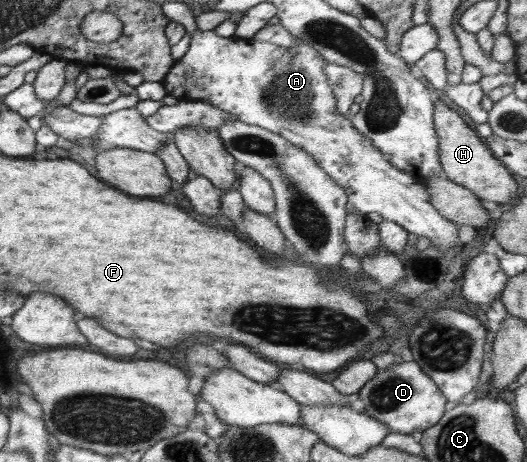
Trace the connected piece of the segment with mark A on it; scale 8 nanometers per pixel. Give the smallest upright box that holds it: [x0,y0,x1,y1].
[161,29,462,256]

